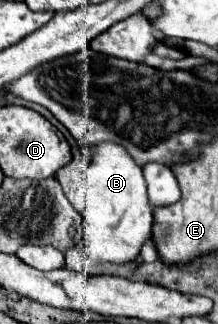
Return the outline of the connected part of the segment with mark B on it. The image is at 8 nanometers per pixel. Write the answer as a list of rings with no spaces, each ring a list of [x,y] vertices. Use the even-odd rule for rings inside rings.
[[[104,141],[96,145],[88,165],[88,177],[84,177],[84,239],[88,259],[92,263],[112,261],[124,263],[136,259],[140,247],[152,231],[152,207],[146,195],[146,181],[142,167],[132,161],[122,145]]]

